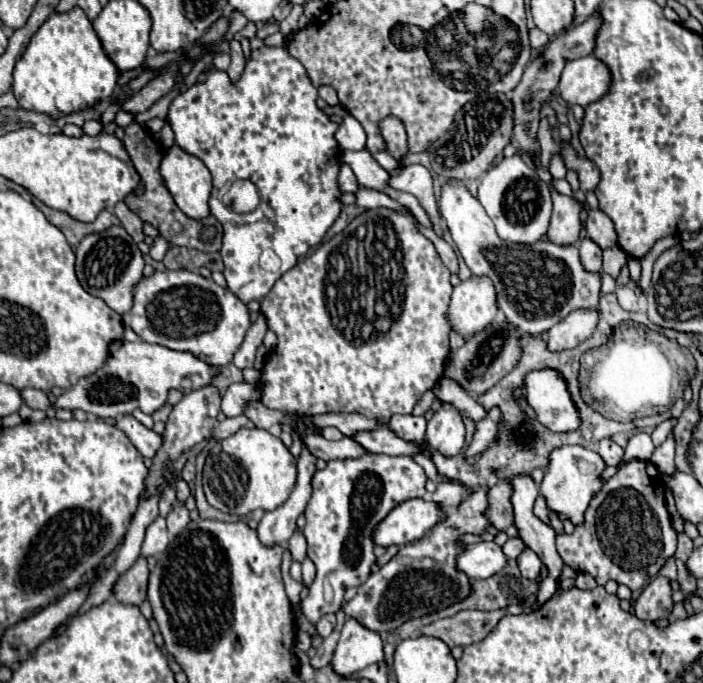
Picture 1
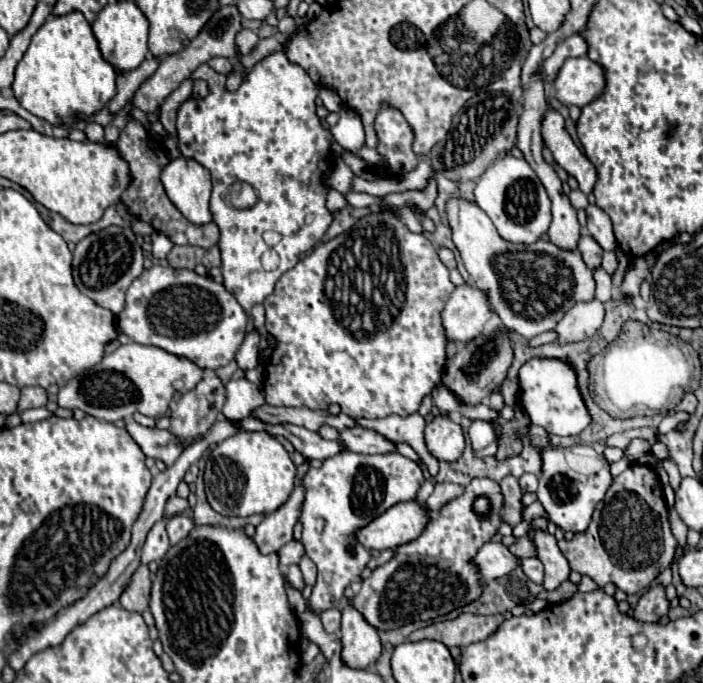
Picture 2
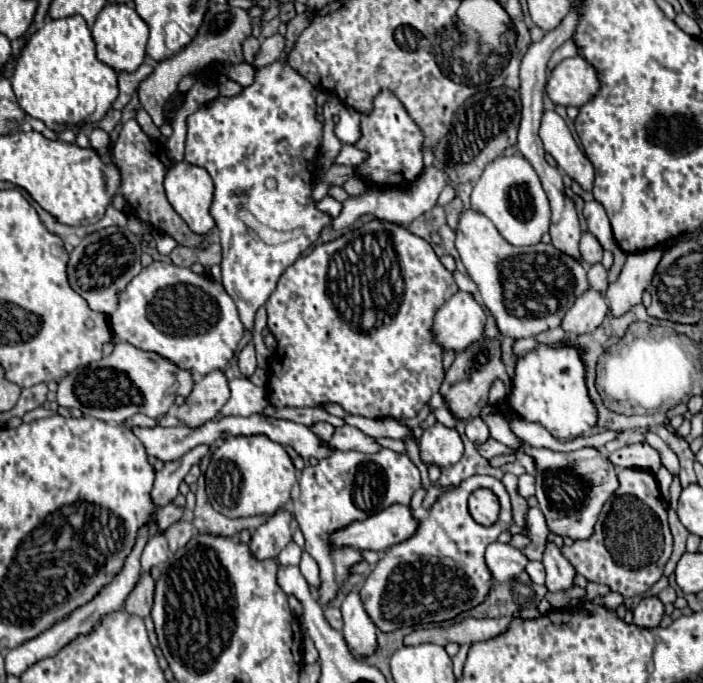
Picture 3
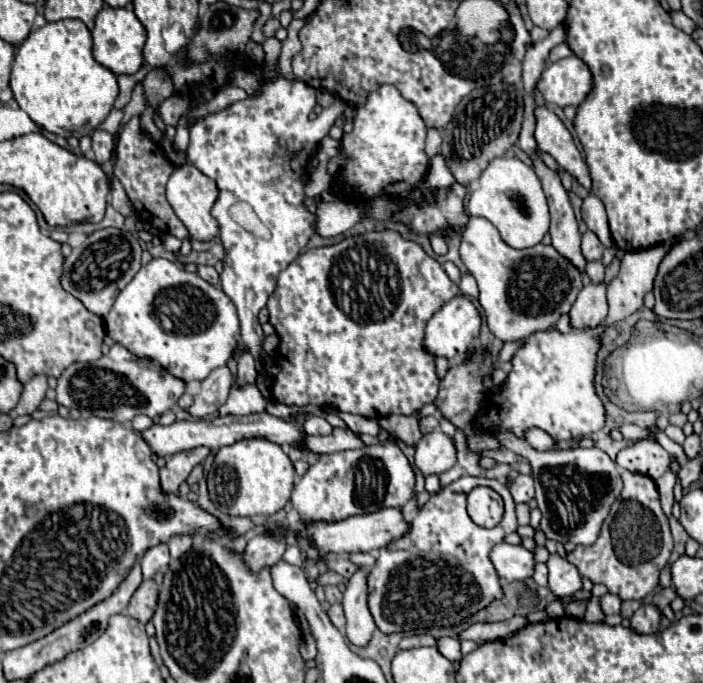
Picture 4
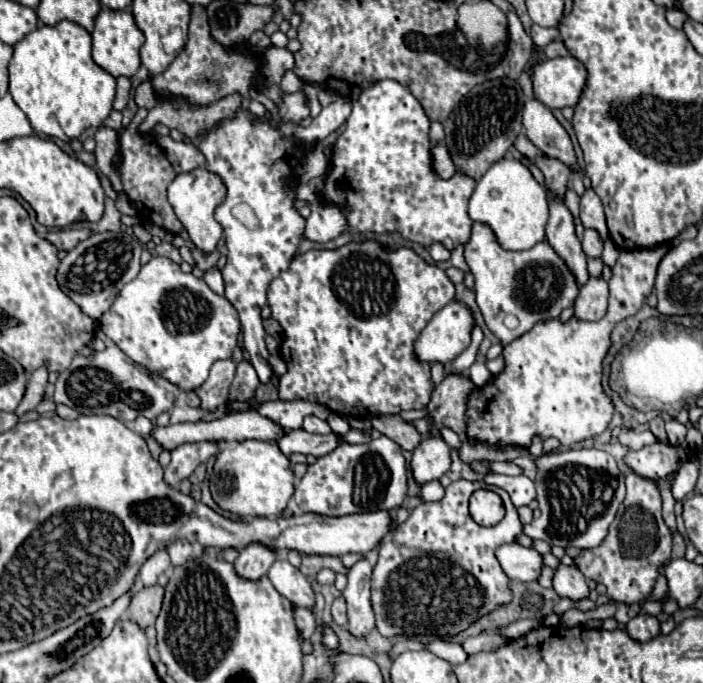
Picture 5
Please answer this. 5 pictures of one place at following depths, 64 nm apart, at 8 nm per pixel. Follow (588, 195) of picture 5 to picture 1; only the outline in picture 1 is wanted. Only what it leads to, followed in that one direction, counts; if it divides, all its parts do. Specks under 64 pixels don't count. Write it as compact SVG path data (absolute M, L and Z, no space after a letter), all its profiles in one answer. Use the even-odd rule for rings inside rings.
M588 210L586 232L588 232L590 240L594 240L602 250L612 248L616 244L614 222L602 210Z

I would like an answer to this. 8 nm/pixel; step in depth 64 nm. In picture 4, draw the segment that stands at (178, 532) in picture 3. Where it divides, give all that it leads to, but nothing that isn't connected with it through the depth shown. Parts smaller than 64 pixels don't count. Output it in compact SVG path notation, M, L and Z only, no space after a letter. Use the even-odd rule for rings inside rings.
M176 534L168 540L168 548L170 548L170 556L172 558L180 558L184 552L188 552L192 546L192 536L188 534Z

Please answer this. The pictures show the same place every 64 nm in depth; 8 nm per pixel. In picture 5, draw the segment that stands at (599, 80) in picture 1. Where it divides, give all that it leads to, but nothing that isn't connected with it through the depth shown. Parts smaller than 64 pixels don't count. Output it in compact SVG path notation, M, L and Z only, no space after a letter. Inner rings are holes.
M574 56L544 60L534 68L532 84L536 98L548 108L576 106L586 86L588 72Z

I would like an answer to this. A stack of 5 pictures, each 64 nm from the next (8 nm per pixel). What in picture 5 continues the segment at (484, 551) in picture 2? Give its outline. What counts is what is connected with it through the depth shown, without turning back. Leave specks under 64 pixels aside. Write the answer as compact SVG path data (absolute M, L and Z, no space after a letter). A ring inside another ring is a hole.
M502 544L496 550L496 558L510 580L532 582L540 576L542 556L532 548L524 548L520 544Z

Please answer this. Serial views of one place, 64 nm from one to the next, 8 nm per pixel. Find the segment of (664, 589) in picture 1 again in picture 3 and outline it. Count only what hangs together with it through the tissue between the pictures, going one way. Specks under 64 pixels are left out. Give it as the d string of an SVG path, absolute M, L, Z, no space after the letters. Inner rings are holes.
M656 596L642 598L634 608L634 624L644 628L656 628L664 616L664 604Z

